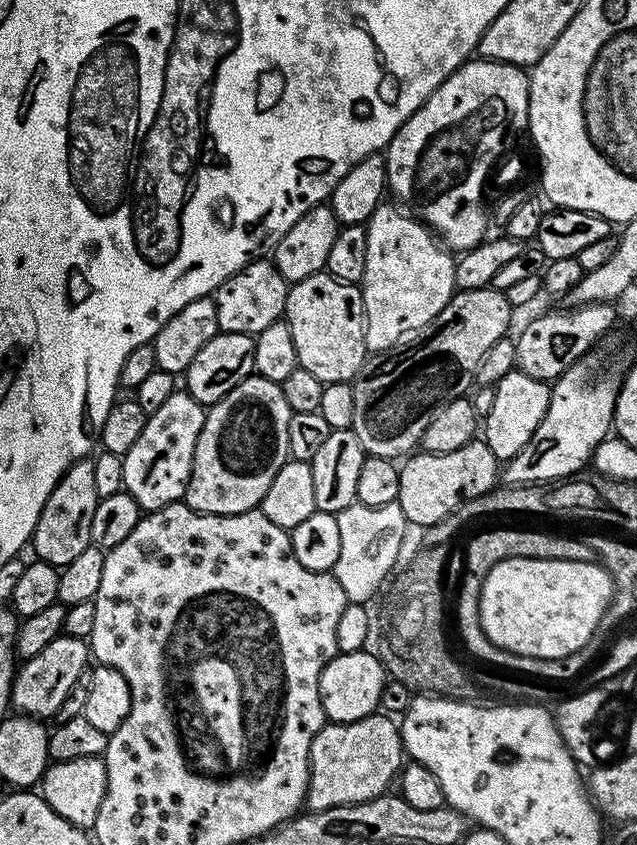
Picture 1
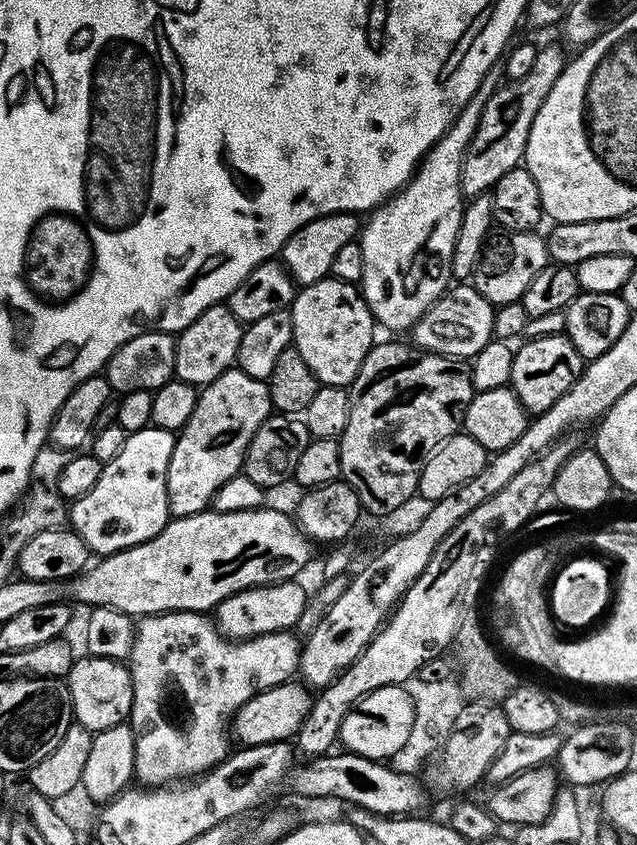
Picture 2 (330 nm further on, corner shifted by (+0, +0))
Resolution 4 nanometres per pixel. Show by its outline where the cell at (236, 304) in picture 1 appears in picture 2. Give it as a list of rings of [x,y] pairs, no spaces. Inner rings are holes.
[[[221,302],[202,310],[190,326],[186,326],[176,336],[175,379],[203,386],[214,382],[224,372],[236,364],[238,346],[242,342],[245,325],[228,309],[227,303]]]

